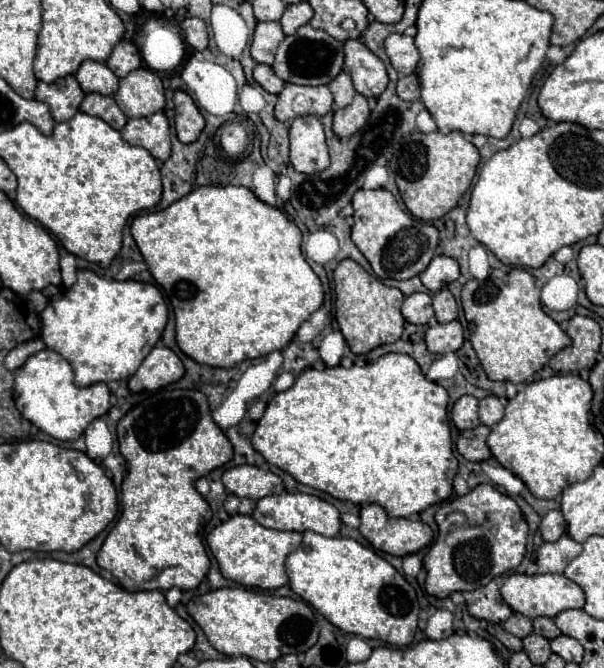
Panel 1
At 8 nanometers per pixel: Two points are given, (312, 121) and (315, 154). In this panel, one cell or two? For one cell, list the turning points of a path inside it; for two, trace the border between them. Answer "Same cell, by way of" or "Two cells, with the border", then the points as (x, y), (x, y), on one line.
Same cell, by way of (307, 151)

